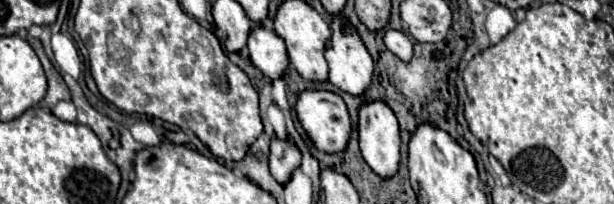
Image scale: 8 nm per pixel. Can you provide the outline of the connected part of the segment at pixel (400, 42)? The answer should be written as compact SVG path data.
M388 29L386 35L384 35L384 43L386 47L396 55L400 57L404 63L408 63L412 59L412 43L410 39L402 33L402 31L392 31Z

